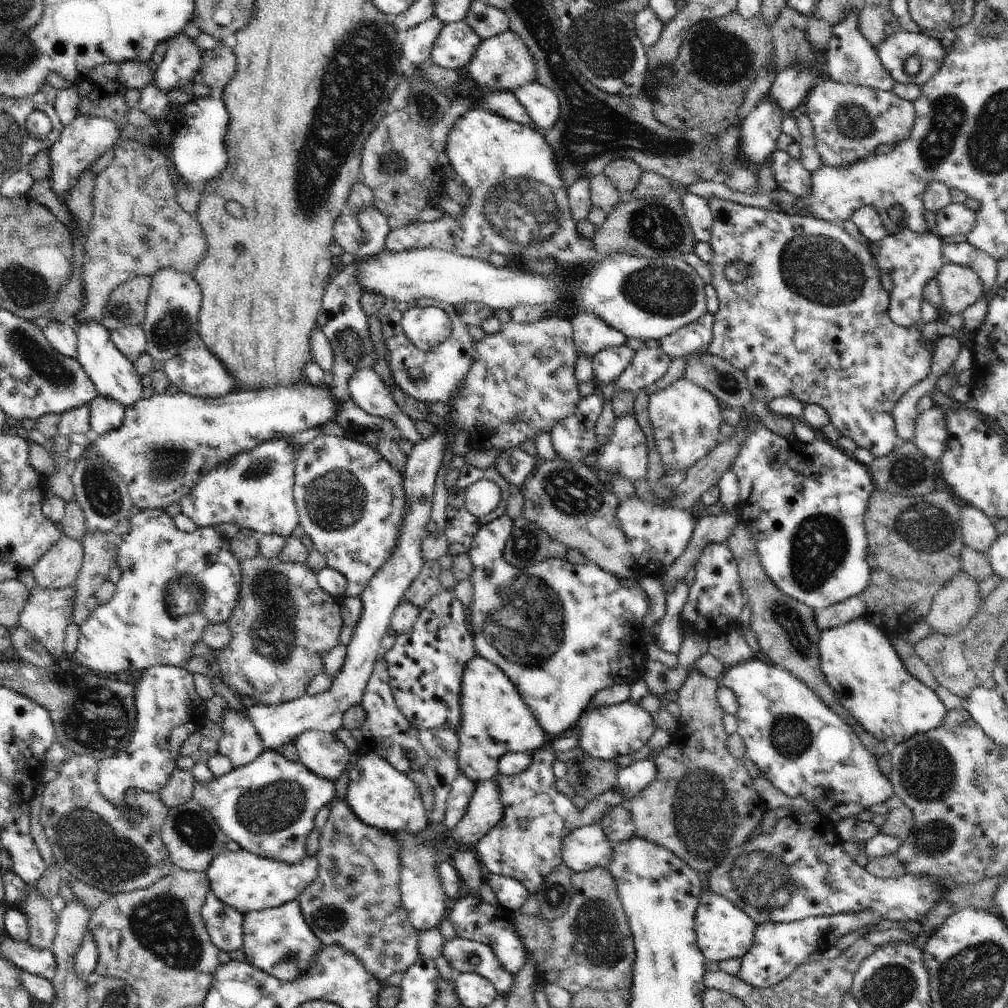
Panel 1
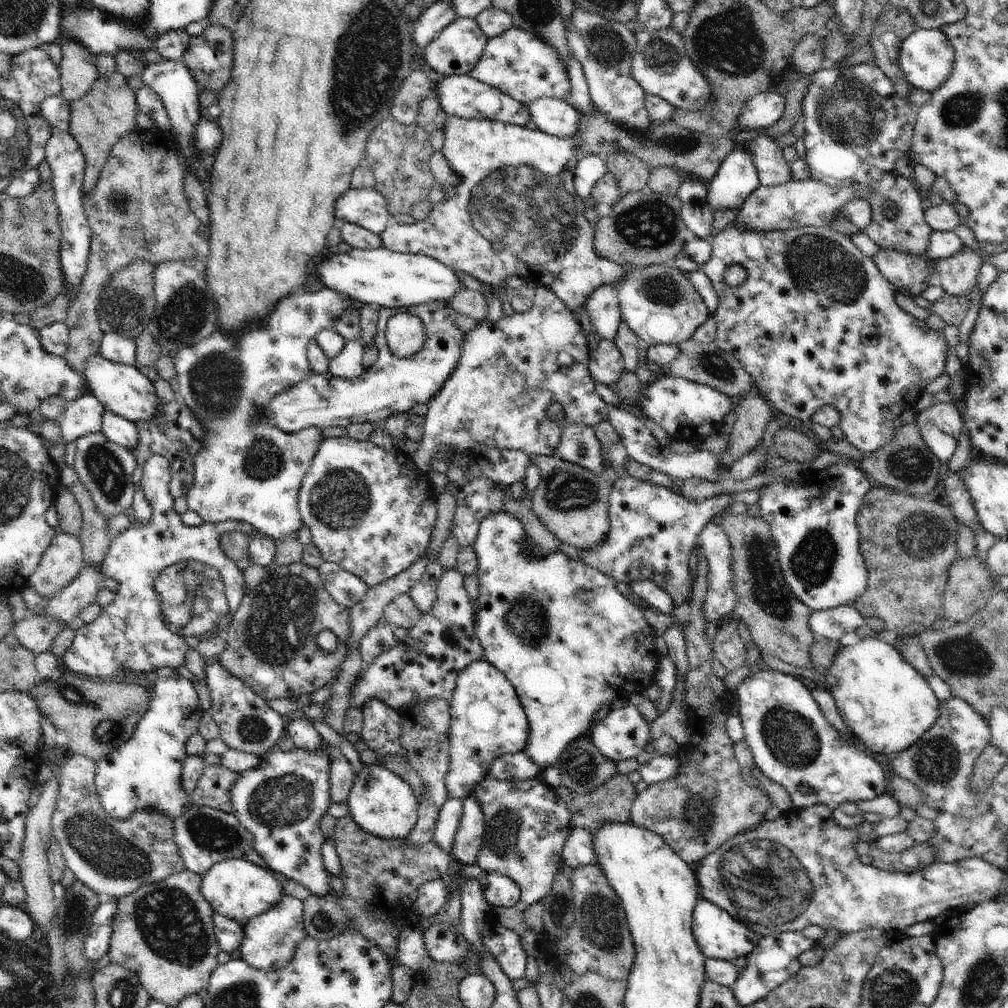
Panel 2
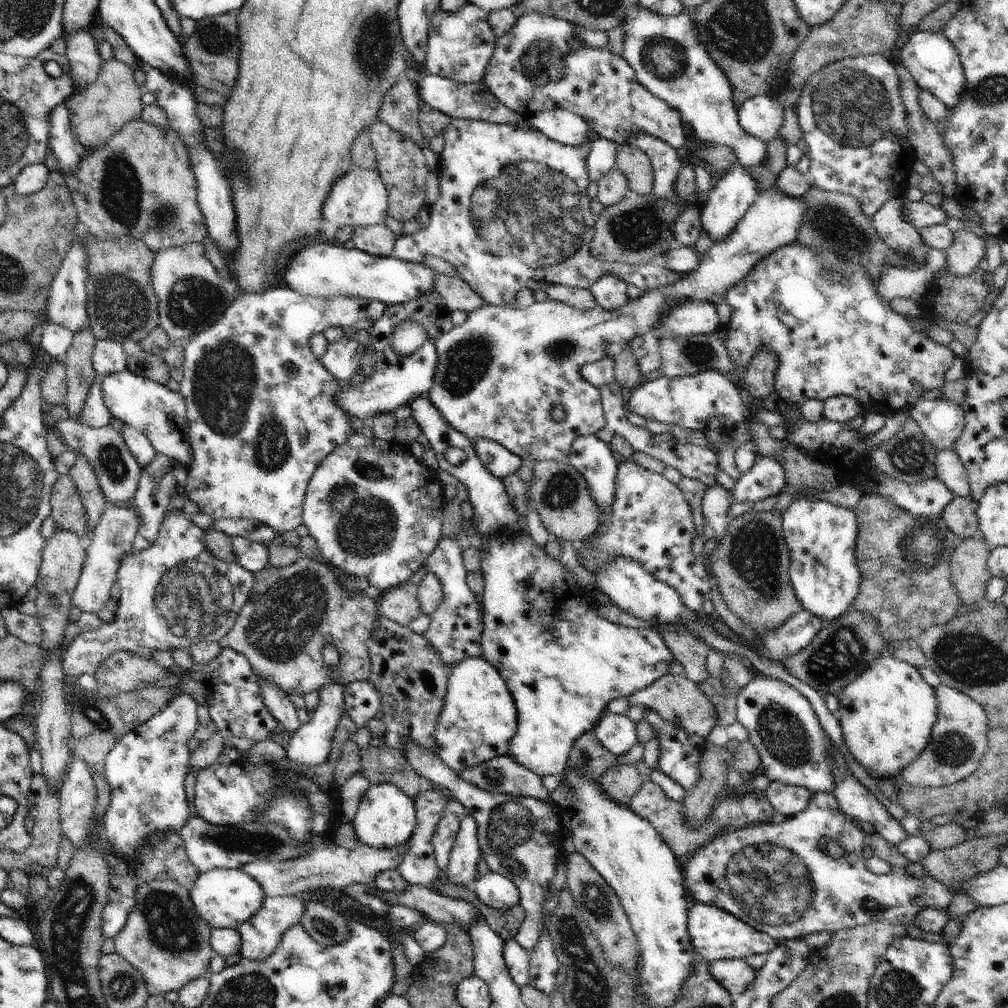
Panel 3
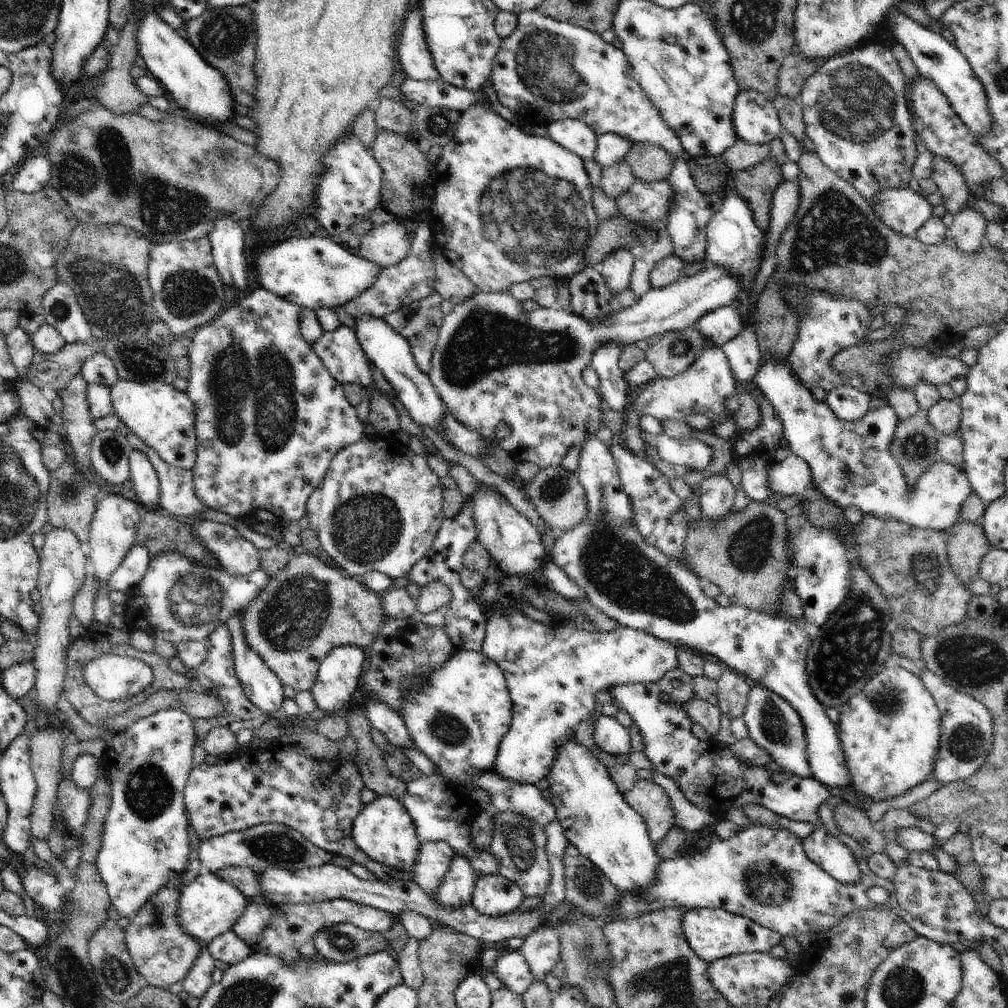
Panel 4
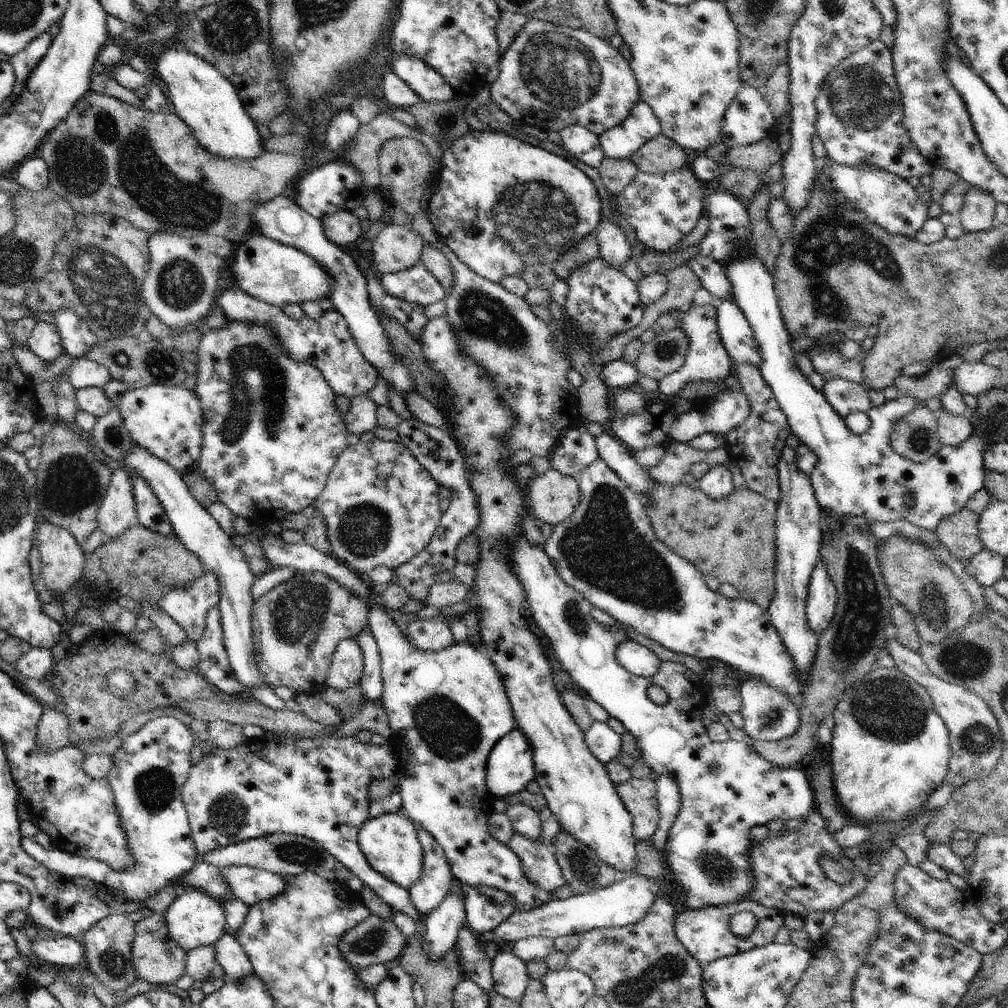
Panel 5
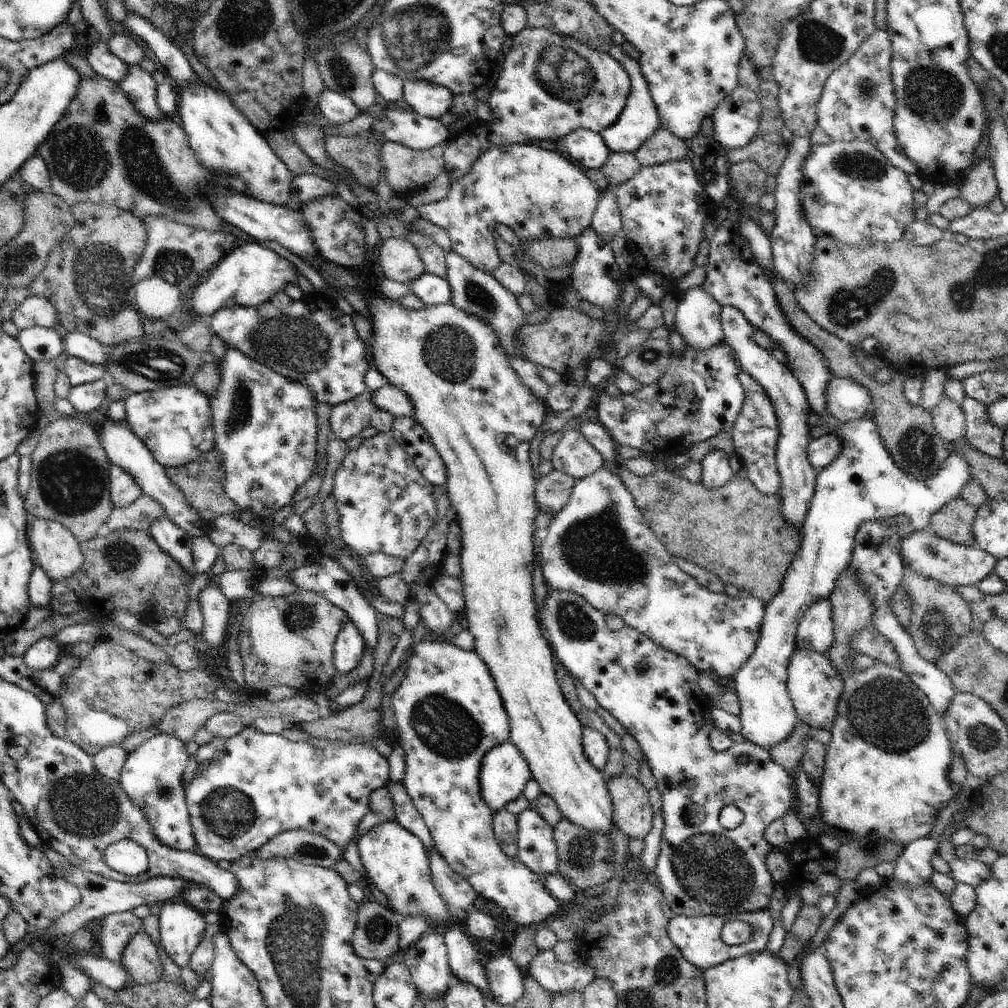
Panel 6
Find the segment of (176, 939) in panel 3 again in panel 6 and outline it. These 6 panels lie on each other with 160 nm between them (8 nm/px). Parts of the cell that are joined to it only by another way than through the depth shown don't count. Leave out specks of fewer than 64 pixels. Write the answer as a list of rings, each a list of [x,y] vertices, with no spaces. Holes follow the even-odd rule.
[[[143,928],[126,946],[122,954],[122,967],[133,983],[150,985],[162,981],[163,965],[158,947]]]

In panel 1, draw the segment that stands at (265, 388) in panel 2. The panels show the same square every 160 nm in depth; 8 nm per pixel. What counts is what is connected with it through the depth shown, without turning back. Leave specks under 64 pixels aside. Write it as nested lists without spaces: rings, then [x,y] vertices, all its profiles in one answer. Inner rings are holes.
[[[208,348],[188,349],[161,364],[169,381],[183,393],[200,398],[220,398],[236,390],[236,378]],[[282,437],[279,439],[270,439],[268,444],[264,442],[264,444],[255,446],[249,451],[238,453],[237,456],[230,458],[230,460],[228,460],[226,463],[219,464],[216,466],[216,468],[213,468],[210,472],[207,472],[202,477],[202,480],[192,489],[192,492],[189,492],[182,500],[180,500],[179,504],[181,506],[181,512],[191,518],[199,527],[209,527],[222,523],[234,523],[244,528],[256,530],[256,532],[262,532],[262,534],[265,535],[278,535],[284,537],[285,539],[288,538],[293,534],[293,530],[298,526],[299,523],[299,514],[293,497],[295,468],[299,452],[300,450],[297,452],[296,448],[294,448],[294,446],[292,446],[292,444],[286,440],[285,437]]]

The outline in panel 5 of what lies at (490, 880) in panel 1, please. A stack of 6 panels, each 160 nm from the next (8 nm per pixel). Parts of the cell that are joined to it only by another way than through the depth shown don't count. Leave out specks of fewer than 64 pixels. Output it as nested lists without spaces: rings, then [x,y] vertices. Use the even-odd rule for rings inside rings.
[[[467,886],[466,925],[477,933],[494,931],[517,909],[514,898],[492,886]]]

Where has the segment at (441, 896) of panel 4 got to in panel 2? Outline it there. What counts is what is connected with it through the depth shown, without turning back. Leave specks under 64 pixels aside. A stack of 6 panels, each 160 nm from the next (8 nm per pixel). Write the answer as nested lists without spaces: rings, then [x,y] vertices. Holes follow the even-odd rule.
[[[471,794],[463,799],[463,809],[464,814],[451,850],[452,859],[461,863],[460,866],[476,864],[486,832],[482,809]]]

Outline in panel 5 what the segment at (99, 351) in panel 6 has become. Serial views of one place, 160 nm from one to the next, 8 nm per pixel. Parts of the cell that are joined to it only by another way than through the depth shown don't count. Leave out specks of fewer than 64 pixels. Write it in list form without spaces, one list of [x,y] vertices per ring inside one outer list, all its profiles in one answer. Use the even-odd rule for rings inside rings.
[[[62,308],[54,314],[54,317],[54,324],[60,332],[64,351],[72,358],[84,357],[84,354],[100,341],[74,310]]]

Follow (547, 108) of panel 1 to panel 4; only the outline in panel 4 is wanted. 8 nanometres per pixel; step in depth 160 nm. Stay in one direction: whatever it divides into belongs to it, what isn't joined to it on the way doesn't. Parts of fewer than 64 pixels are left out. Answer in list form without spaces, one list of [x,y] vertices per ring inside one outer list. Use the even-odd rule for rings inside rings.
[[[562,119],[547,125],[548,138],[583,160],[595,158],[597,134],[578,119]]]

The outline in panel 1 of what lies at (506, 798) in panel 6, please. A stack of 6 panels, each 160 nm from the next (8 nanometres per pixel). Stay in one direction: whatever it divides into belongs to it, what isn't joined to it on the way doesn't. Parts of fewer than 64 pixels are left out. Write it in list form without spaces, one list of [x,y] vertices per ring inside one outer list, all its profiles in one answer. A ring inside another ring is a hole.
[[[504,514],[490,521],[488,524],[482,525],[474,535],[470,550],[467,552],[474,565],[474,570],[469,576],[473,584],[474,596],[472,604],[468,609],[468,619],[471,624],[471,631],[474,635],[474,644],[477,648],[478,656],[484,657],[486,660],[496,664],[512,681],[512,684],[518,689],[522,700],[526,703],[530,712],[537,718],[540,728],[545,732],[547,745],[549,745],[554,739],[566,736],[566,734],[573,730],[575,723],[587,708],[588,704],[590,704],[592,696],[594,696],[598,690],[610,688],[610,686],[614,686],[614,684],[628,684],[631,686],[643,678],[643,674],[646,672],[646,663],[650,658],[647,653],[649,645],[646,644],[643,639],[645,630],[642,620],[644,620],[644,616],[648,615],[650,602],[642,587],[624,588],[615,574],[600,568],[594,562],[577,565],[570,563],[570,561],[567,561],[565,558],[549,558],[525,569],[516,568],[506,559],[506,552],[504,550],[512,529],[513,519]]]

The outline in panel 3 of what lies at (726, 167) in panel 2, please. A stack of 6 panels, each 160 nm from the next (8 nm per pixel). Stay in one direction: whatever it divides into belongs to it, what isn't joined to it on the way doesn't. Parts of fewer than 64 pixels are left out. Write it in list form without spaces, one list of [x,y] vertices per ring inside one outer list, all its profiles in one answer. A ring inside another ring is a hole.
[[[736,164],[723,178],[721,178],[712,190],[703,204],[701,212],[701,227],[703,231],[713,240],[719,243],[734,232],[738,222],[744,218],[746,212],[757,198],[759,190],[752,175],[744,168],[743,165]]]

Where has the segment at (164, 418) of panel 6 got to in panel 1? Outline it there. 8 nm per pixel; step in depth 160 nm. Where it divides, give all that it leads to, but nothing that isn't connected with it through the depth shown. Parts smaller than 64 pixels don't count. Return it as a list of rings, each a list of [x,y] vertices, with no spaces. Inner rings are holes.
[[[89,321],[78,325],[69,322],[77,334],[77,358],[84,372],[90,377],[97,394],[104,398],[119,402],[124,408],[132,406],[138,400],[144,399],[142,390],[143,376],[111,341],[111,331],[103,323]]]

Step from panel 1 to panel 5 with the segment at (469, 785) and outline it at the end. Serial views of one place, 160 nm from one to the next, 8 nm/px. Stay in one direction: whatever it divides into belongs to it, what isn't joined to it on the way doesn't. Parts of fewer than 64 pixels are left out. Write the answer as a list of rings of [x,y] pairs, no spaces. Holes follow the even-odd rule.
[[[417,828],[417,832],[423,849],[422,876],[409,892],[414,908],[418,908],[418,914],[424,921],[432,910],[442,904],[455,877],[442,846],[426,830]]]

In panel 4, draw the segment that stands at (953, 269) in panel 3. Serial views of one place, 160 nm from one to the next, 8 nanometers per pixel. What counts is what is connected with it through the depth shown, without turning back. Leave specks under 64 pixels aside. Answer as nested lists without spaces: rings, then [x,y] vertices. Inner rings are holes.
[[[964,207],[954,215],[947,236],[954,238],[956,246],[967,253],[976,252],[985,244],[988,221],[973,207]]]

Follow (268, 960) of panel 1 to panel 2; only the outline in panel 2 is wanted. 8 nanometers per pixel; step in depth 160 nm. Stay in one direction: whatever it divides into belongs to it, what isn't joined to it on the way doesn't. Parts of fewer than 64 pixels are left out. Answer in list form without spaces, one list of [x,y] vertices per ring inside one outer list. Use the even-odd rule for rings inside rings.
[[[284,893],[272,908],[243,925],[243,939],[239,948],[241,958],[257,969],[279,969],[290,962],[297,944],[304,937],[308,937],[308,934],[305,931],[303,901]]]

